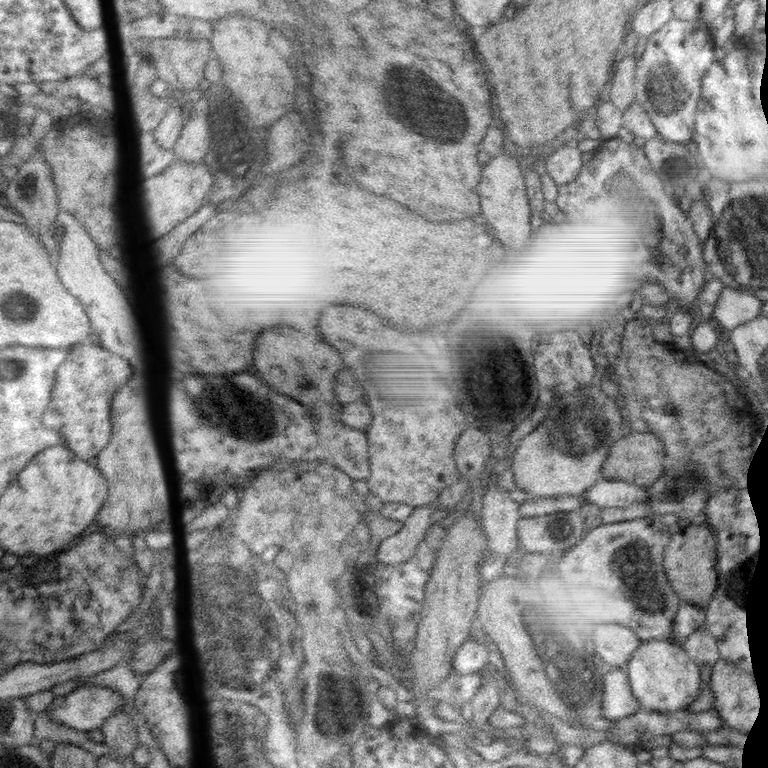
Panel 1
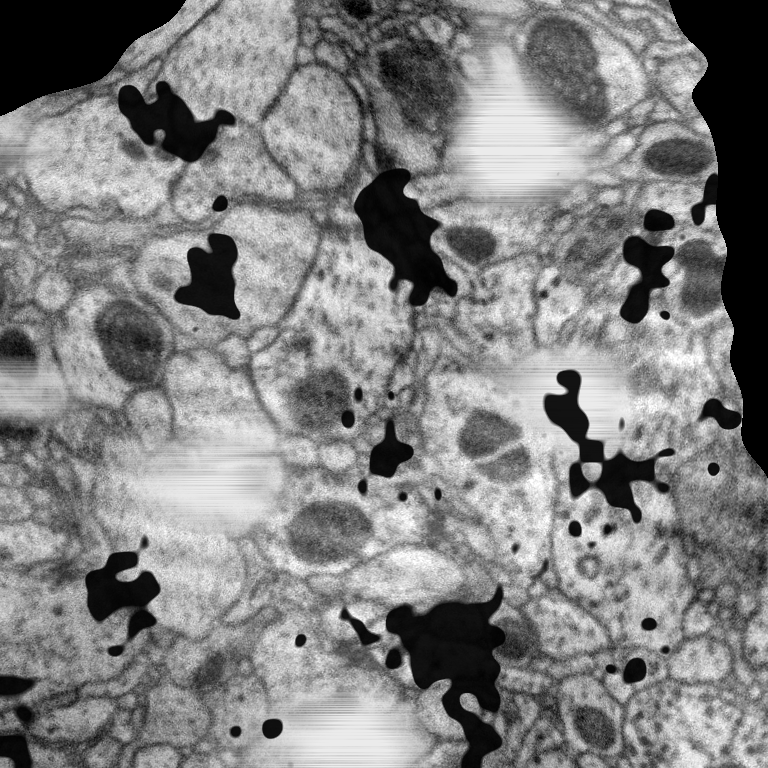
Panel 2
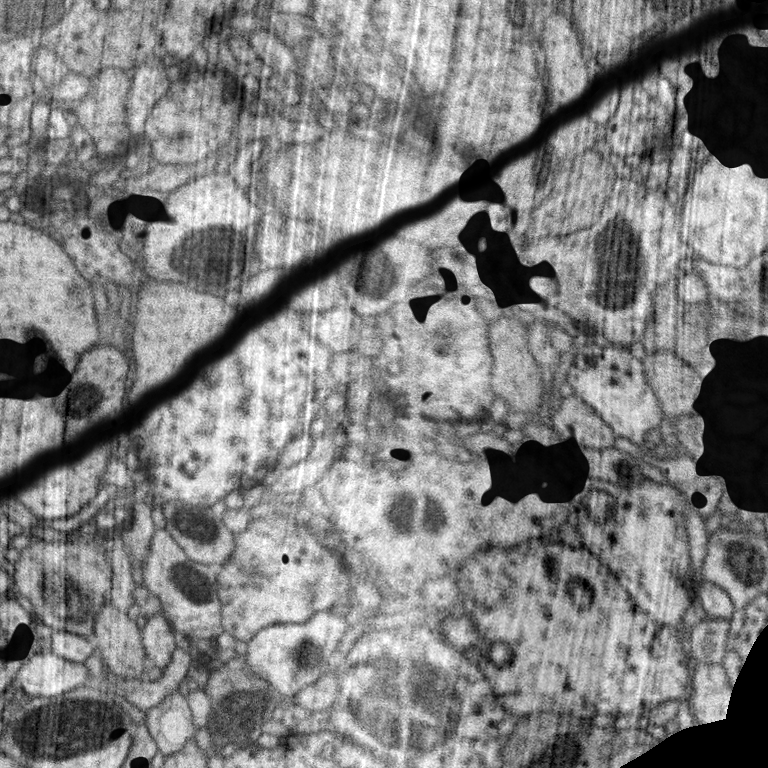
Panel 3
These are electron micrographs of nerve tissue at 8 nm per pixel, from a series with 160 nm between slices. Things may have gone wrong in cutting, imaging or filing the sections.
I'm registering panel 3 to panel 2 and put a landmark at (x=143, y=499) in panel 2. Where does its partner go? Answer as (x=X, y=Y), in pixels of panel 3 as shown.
(x=371, y=207)

